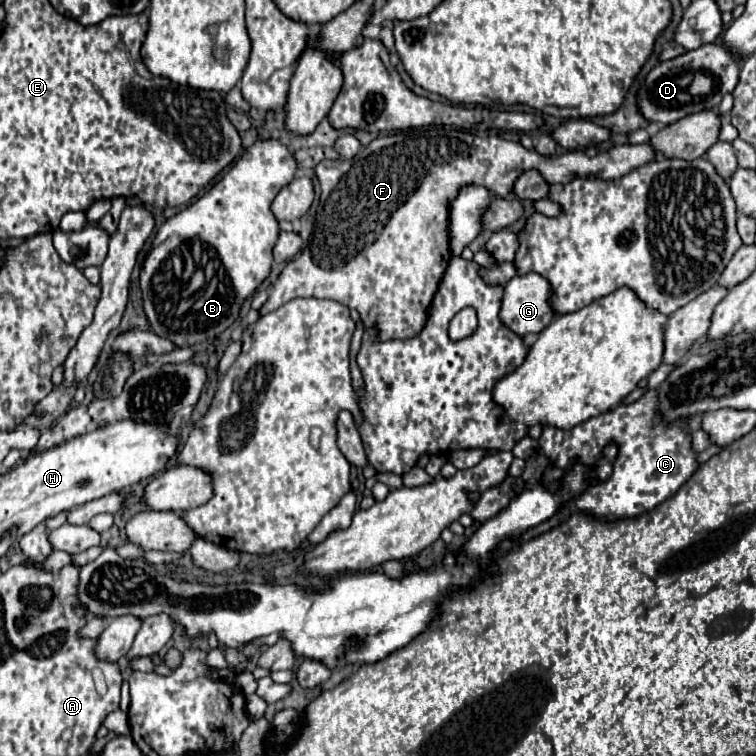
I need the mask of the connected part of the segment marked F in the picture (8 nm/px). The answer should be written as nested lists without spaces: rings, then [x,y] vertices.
[[[431,127],[431,129],[417,129],[417,133],[409,131],[409,133],[393,133],[393,135],[381,135],[377,139],[373,139],[367,147],[363,147],[355,157],[351,159],[337,159],[337,161],[321,161],[317,167],[315,167],[315,175],[319,177],[319,183],[323,185],[323,193],[321,193],[321,209],[317,209],[317,219],[315,219],[315,227],[313,227],[313,233],[311,233],[311,249],[304,249],[301,254],[294,257],[287,265],[285,269],[279,273],[277,277],[277,285],[273,283],[271,287],[271,293],[269,293],[269,299],[265,301],[265,305],[261,307],[261,313],[259,315],[267,315],[275,309],[279,309],[281,305],[285,305],[287,301],[295,299],[295,297],[319,297],[319,299],[333,299],[333,301],[339,301],[343,305],[347,305],[349,309],[357,309],[359,315],[361,315],[361,321],[363,321],[363,327],[365,329],[375,329],[377,331],[377,341],[387,341],[387,339],[403,339],[403,337],[413,337],[421,331],[425,319],[427,319],[427,307],[431,305],[431,299],[433,299],[433,293],[437,291],[437,285],[443,277],[443,271],[451,259],[451,253],[449,253],[449,237],[447,237],[447,211],[449,211],[449,203],[451,199],[457,197],[457,191],[465,185],[481,185],[481,187],[489,187],[489,191],[497,197],[507,197],[513,189],[513,183],[515,179],[527,171],[527,169],[539,169],[539,173],[543,173],[543,179],[553,185],[553,183],[567,183],[575,177],[593,177],[593,179],[619,179],[623,175],[627,175],[629,171],[633,171],[635,167],[641,167],[645,163],[649,163],[651,159],[655,159],[655,151],[651,145],[621,145],[621,147],[613,147],[609,151],[603,151],[595,157],[587,157],[583,151],[567,151],[563,155],[555,155],[555,157],[543,157],[539,155],[535,149],[525,149],[521,143],[513,143],[513,141],[505,141],[505,139],[499,139],[499,137],[477,137],[477,135],[471,135],[467,131],[457,131],[457,129],[437,129],[437,127]]]

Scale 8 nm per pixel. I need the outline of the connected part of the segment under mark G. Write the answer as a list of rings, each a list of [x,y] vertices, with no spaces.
[[[537,273],[513,277],[505,285],[499,317],[519,337],[539,333],[553,319],[549,295],[551,289],[545,277]]]

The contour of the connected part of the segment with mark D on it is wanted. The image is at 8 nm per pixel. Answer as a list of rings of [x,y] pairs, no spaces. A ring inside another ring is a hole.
[[[707,43],[707,45],[701,45],[699,49],[687,51],[681,57],[659,63],[639,87],[637,99],[639,99],[641,113],[651,123],[669,125],[691,113],[699,113],[703,109],[715,109],[721,103],[721,97],[731,93],[739,83],[739,63],[741,63],[741,57],[735,57],[735,53],[721,43],[717,45]],[[697,73],[707,77],[707,97],[705,97],[705,85],[697,89],[693,87]]]

